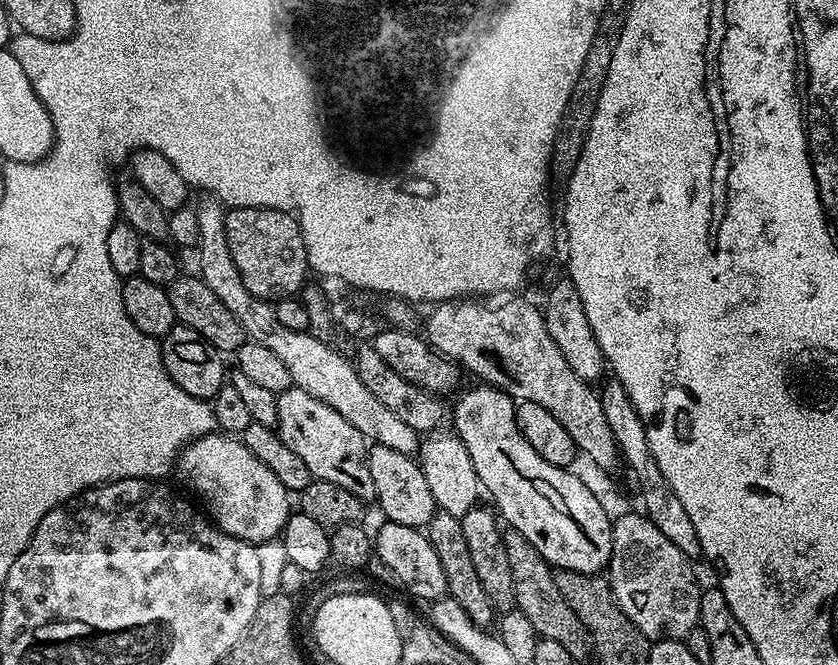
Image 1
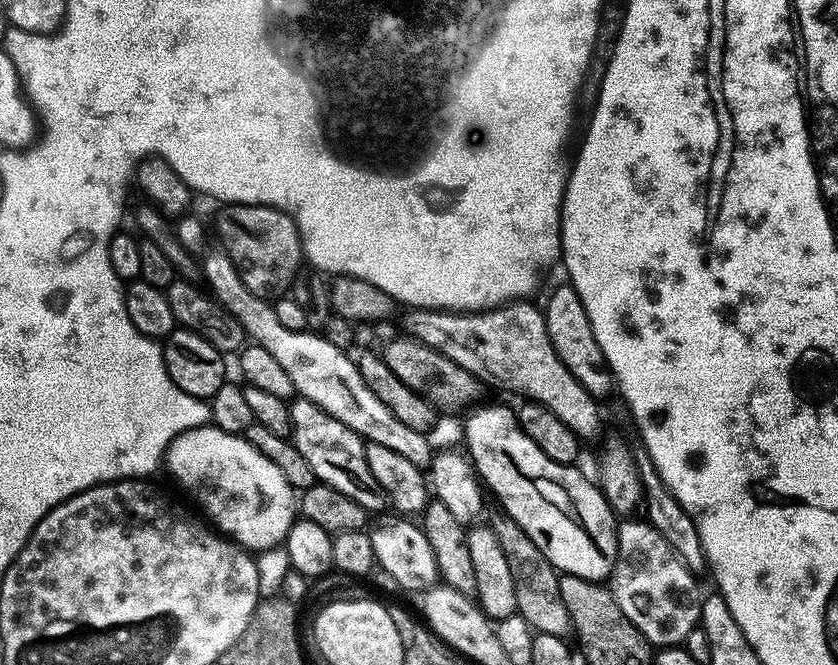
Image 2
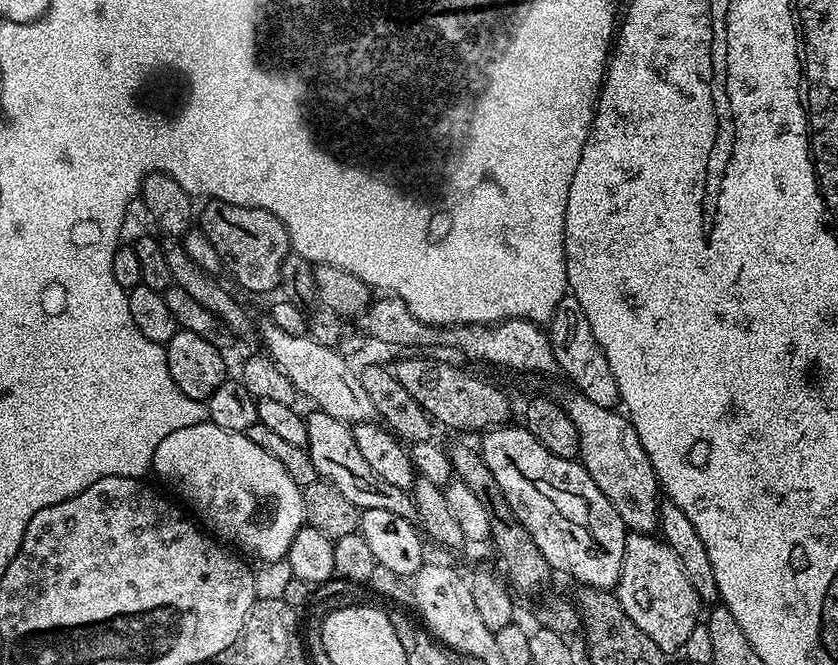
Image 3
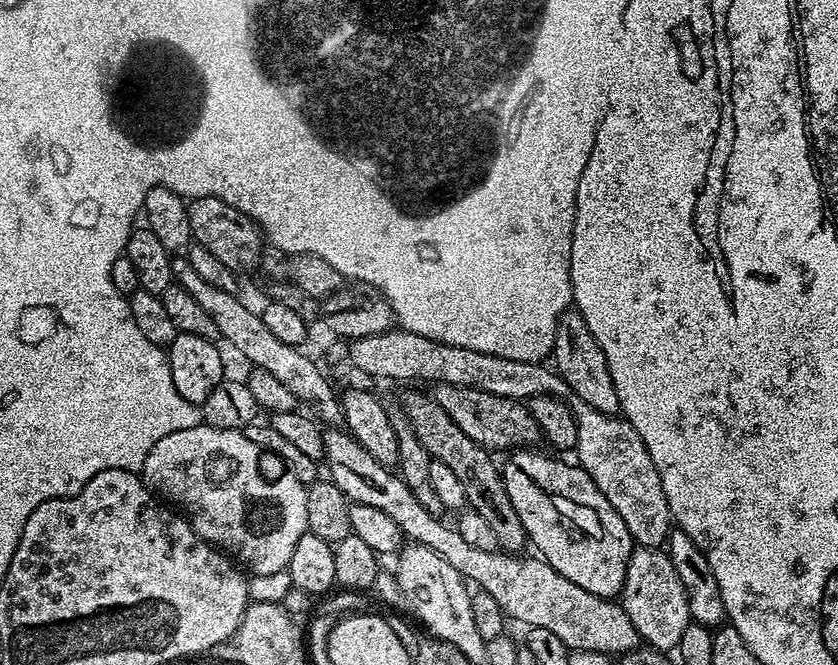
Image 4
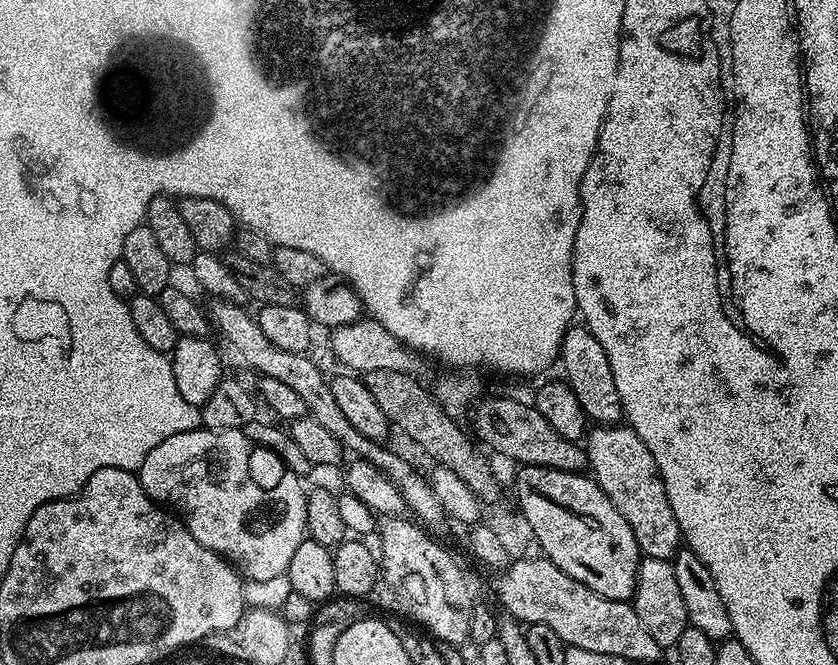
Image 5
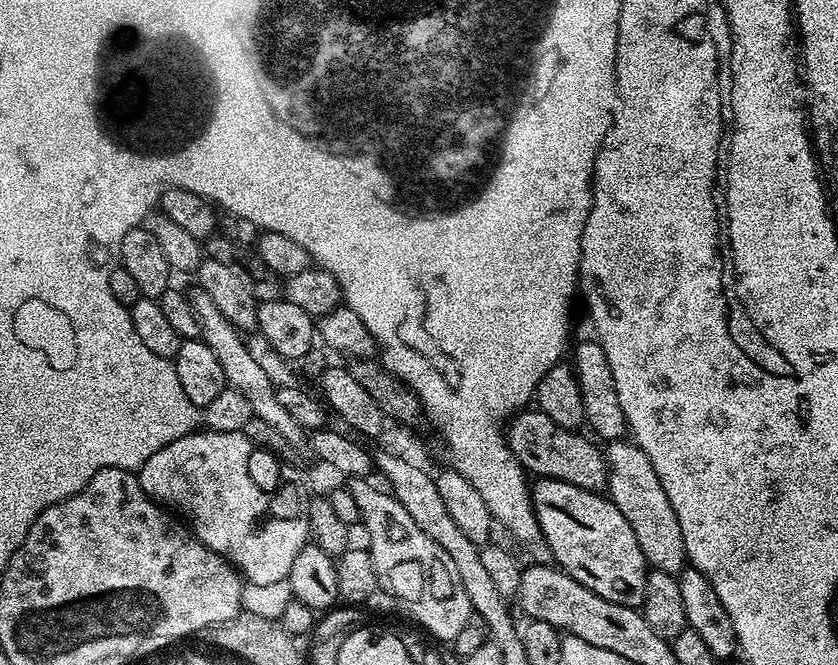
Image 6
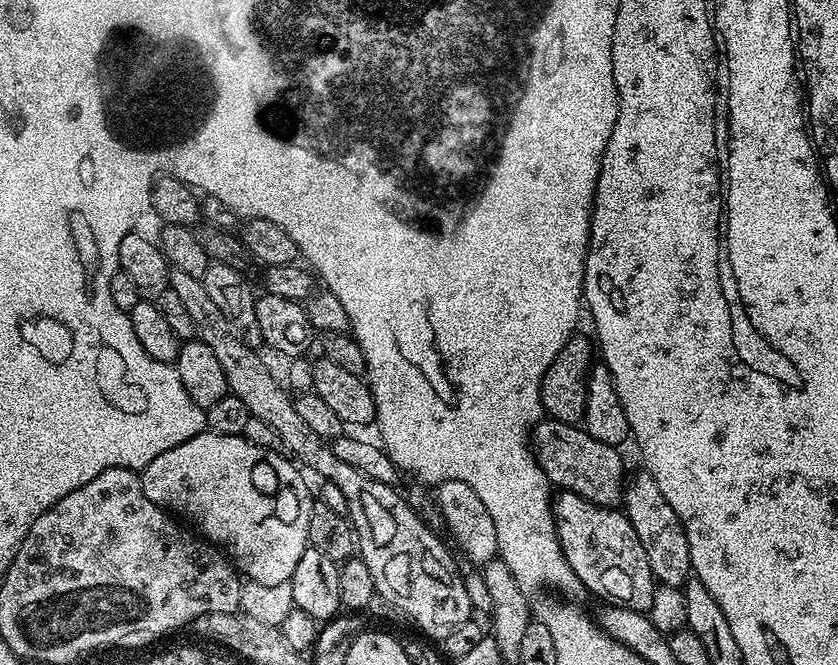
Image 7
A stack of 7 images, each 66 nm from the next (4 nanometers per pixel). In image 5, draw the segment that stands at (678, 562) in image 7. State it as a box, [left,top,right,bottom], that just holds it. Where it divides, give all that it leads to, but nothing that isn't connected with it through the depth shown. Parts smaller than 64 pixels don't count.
[586,426,682,560]

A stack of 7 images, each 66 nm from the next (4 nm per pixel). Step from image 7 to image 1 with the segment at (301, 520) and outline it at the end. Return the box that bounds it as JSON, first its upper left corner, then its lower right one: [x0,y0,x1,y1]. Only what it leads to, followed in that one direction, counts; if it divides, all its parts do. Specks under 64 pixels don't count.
[179,434,290,545]

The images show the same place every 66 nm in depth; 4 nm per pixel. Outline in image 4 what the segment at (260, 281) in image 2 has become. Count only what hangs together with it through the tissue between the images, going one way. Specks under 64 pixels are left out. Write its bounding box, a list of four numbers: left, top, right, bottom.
[187,196,266,274]

